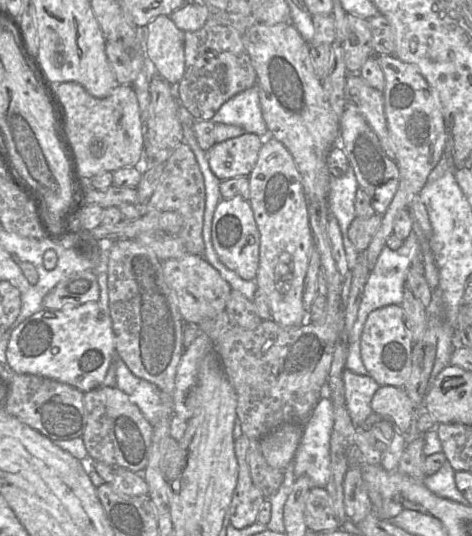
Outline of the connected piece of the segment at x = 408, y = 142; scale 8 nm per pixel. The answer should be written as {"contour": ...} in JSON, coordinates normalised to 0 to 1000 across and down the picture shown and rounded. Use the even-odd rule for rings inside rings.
{"contour":[[[797,103],[811,132],[816,160],[814,209],[828,263],[835,269],[839,306],[845,315],[845,349],[816,399],[807,420],[780,465],[758,472],[758,485],[771,483],[780,500],[790,498],[807,465],[818,461],[820,444],[833,435],[833,416],[845,394],[864,390],[905,341],[915,315],[934,299],[945,272],[941,211],[926,170],[905,153],[888,131],[837,103]]]}

